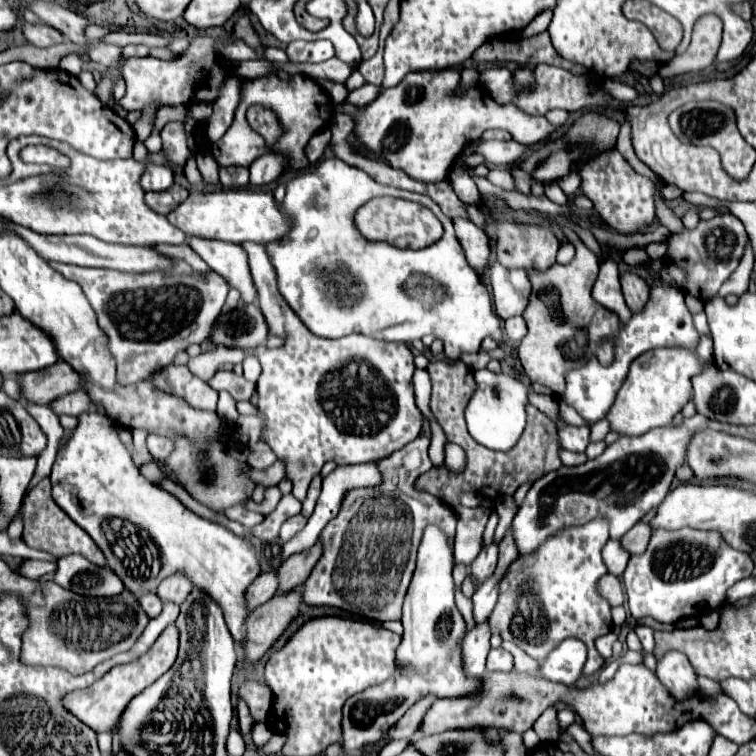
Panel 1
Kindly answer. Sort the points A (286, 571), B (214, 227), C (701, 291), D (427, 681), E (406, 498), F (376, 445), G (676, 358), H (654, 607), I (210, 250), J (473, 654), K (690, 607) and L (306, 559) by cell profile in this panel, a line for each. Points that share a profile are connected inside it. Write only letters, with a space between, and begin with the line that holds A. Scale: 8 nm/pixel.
A L
B
C
D
E
F
G
H K
I
J

